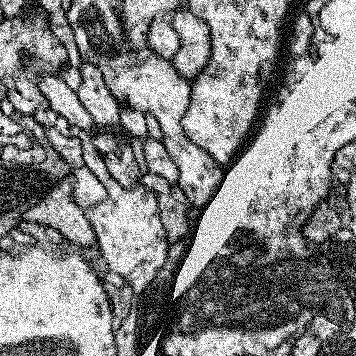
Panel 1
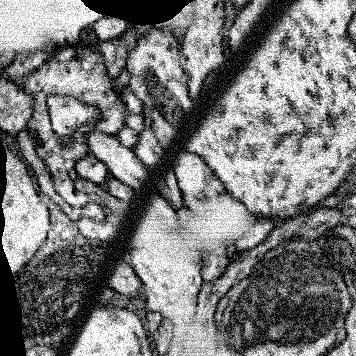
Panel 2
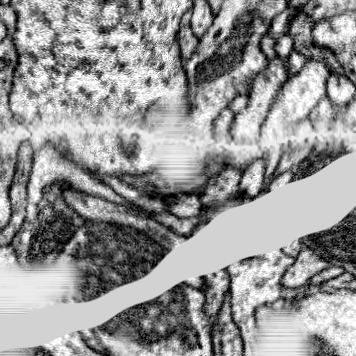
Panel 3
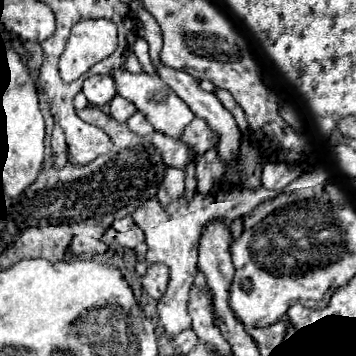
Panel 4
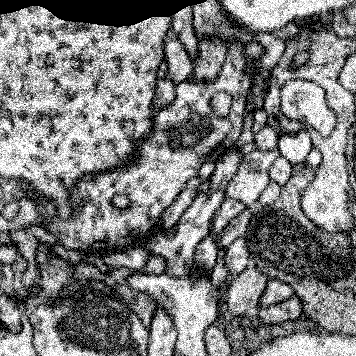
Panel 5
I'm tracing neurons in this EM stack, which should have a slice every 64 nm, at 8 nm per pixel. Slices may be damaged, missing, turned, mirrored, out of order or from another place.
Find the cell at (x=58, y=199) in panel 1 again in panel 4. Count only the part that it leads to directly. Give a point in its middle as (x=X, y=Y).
(x=150, y=217)

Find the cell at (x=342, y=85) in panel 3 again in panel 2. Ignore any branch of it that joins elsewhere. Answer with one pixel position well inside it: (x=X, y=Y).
(x=91, y=170)

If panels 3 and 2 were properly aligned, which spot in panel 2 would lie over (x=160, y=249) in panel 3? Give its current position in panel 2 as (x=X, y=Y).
(x=254, y=274)

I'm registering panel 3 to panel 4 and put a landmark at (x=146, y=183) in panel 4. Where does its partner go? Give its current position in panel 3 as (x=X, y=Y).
(x=310, y=241)

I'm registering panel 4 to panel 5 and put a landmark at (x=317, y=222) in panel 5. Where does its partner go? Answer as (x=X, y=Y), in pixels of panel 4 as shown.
(x=93, y=162)

